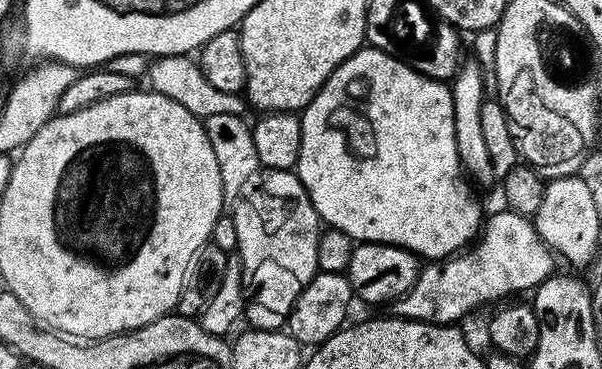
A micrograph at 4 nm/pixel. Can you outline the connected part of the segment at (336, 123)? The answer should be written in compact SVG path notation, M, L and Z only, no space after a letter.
M364 46L353 53L321 86L321 90L302 109L301 119L301 154L297 165L300 182L303 183L320 221L324 225L336 228L339 232L349 234L352 241L368 244L396 244L408 248L416 256L427 262L442 260L463 251L478 237L481 231L481 216L479 220L479 204L471 193L472 185L459 165L457 142L453 134L453 98L450 87L444 81L431 80L413 70L404 60L398 60L390 51L382 52L379 48Z

